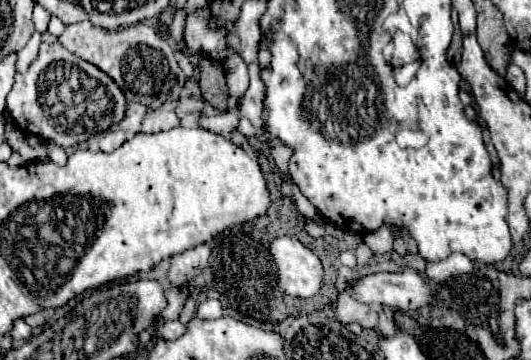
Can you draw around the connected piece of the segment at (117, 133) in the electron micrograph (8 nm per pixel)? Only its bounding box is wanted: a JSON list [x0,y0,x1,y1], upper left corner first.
[100,129,126,153]

